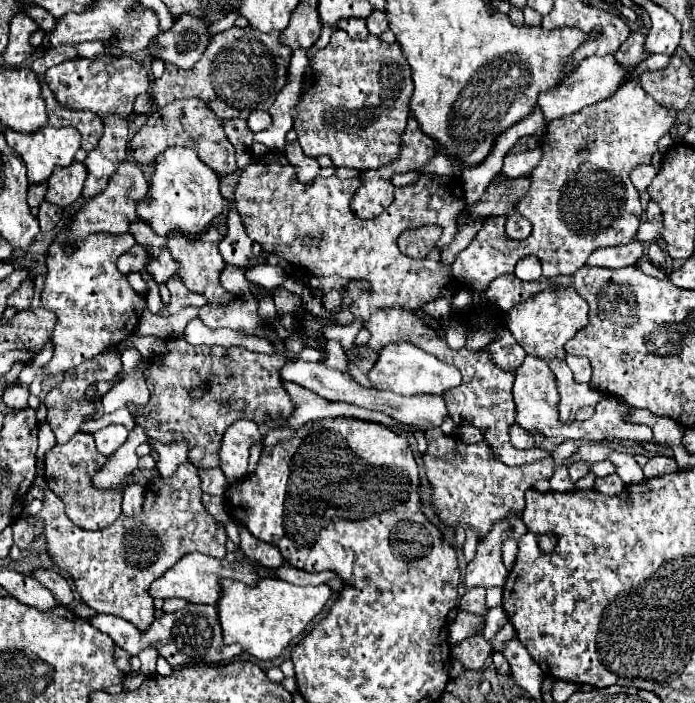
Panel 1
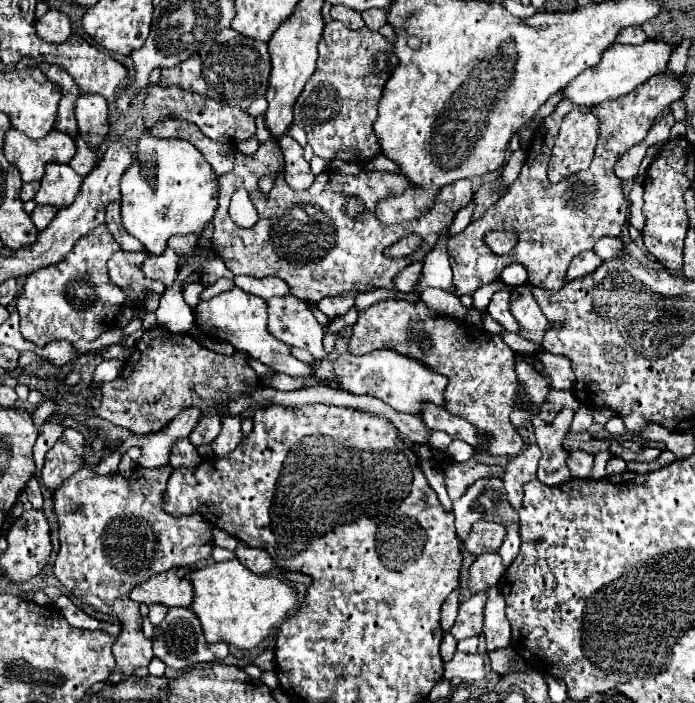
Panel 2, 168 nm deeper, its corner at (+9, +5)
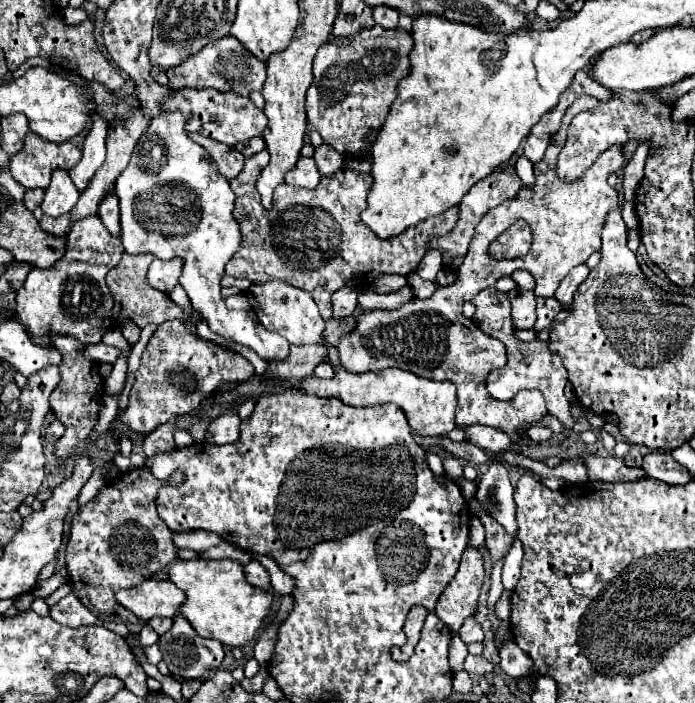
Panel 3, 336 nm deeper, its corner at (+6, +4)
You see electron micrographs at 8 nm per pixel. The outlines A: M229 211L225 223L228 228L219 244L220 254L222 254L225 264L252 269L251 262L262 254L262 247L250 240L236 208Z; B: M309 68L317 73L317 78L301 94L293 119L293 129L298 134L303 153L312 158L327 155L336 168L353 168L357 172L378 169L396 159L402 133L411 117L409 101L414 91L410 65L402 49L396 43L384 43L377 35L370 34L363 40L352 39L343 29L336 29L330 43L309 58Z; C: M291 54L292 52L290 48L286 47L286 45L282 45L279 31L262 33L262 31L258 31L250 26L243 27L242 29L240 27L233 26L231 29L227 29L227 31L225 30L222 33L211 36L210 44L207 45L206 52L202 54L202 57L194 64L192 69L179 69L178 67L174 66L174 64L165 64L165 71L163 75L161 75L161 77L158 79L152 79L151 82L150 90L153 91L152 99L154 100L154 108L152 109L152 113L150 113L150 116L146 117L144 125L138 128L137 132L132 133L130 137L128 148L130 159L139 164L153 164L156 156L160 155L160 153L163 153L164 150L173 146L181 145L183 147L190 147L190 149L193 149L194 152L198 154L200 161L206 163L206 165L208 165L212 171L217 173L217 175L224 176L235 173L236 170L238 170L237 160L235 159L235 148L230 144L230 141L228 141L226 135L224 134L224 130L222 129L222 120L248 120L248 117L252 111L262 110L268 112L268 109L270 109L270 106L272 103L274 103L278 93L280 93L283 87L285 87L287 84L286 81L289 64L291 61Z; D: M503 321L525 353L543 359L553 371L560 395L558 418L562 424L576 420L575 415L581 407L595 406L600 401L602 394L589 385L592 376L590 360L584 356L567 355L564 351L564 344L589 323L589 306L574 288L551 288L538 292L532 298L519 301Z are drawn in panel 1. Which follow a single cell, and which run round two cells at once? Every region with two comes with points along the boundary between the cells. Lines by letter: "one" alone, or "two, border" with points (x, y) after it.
A: one
B: one
C: two, border (154, 105), (163, 107), (172, 100), (197, 97), (203, 100), (221, 120)
D: two, border (567, 355), (564, 360), (572, 373), (572, 377), (578, 382), (586, 382), (588, 384)

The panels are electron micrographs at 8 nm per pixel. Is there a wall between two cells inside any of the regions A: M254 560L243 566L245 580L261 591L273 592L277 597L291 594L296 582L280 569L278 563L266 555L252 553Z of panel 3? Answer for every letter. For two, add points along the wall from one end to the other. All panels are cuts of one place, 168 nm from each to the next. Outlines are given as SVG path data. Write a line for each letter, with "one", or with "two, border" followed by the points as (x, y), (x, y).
A: two, border (254, 560), (268, 572), (269, 586), (272, 590)

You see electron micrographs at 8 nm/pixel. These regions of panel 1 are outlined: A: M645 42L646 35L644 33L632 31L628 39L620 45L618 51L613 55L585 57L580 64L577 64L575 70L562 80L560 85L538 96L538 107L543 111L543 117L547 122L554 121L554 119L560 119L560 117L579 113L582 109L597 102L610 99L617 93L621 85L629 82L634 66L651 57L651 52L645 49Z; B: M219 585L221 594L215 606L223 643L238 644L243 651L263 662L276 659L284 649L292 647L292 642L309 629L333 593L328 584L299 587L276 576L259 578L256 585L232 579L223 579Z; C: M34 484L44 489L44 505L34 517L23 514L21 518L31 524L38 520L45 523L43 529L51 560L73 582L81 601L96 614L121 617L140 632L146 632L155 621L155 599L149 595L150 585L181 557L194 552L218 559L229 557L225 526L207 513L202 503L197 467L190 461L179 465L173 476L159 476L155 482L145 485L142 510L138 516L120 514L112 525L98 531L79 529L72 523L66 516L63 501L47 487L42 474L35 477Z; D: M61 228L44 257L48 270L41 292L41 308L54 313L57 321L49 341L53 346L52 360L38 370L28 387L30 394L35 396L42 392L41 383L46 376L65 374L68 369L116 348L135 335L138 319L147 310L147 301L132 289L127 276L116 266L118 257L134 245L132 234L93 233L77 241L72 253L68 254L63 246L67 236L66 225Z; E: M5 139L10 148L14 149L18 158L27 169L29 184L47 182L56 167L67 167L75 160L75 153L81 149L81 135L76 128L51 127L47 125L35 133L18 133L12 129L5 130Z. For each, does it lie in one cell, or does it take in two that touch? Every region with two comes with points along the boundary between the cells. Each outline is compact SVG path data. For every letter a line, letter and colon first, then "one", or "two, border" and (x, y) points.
A: two, border (614, 54), (613, 56), (624, 66), (633, 66)
B: one
C: one
D: one
E: one

